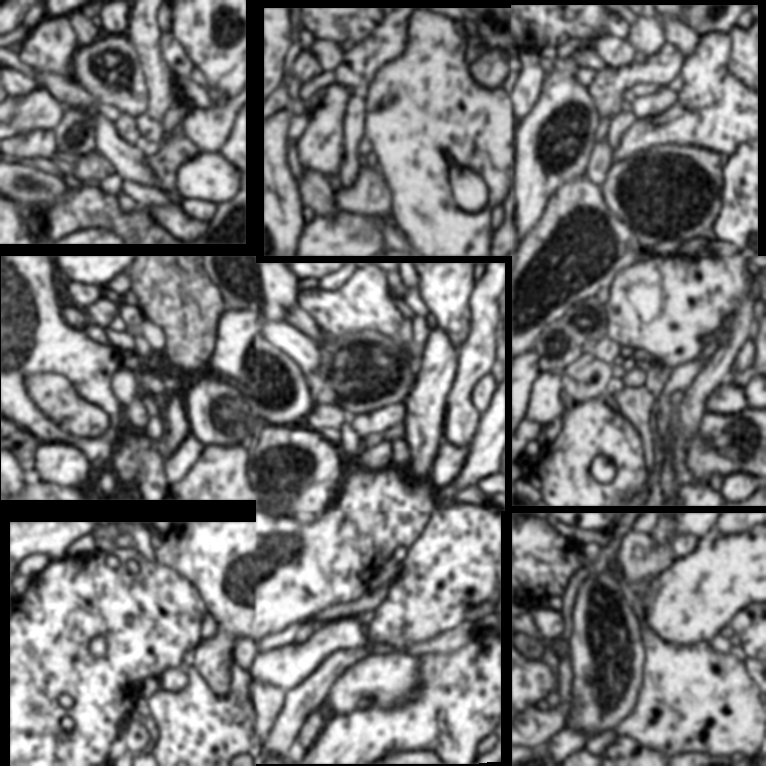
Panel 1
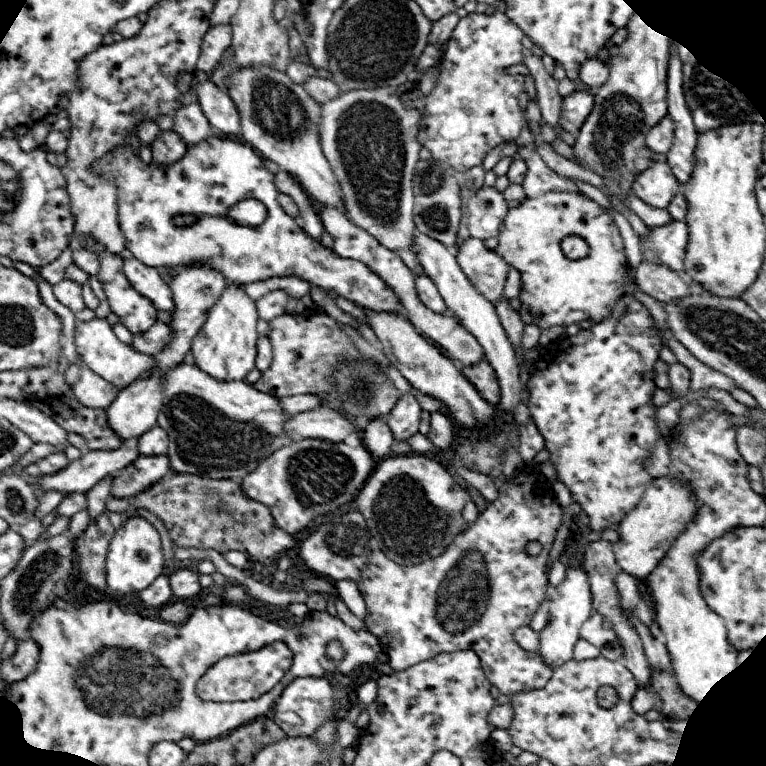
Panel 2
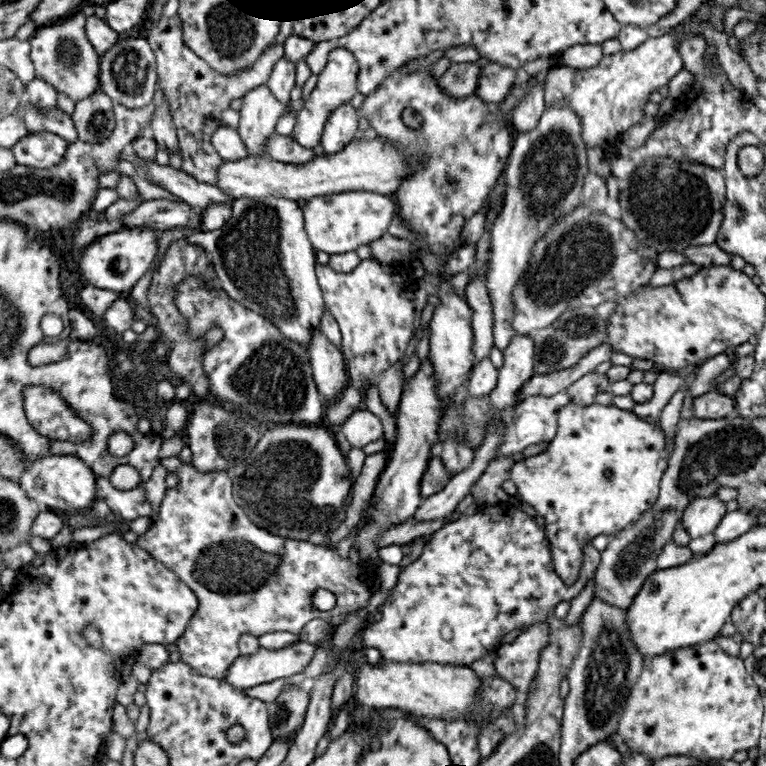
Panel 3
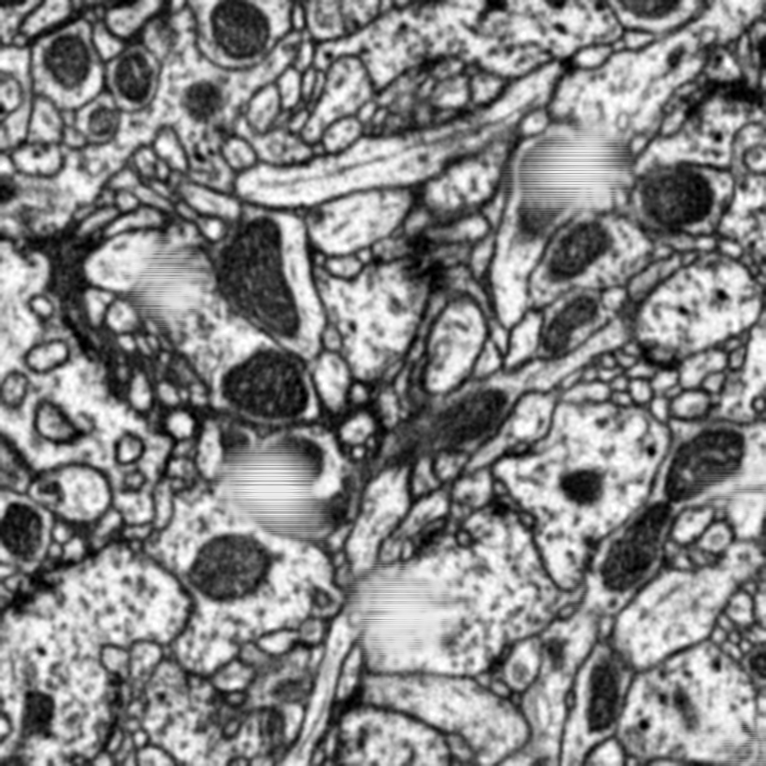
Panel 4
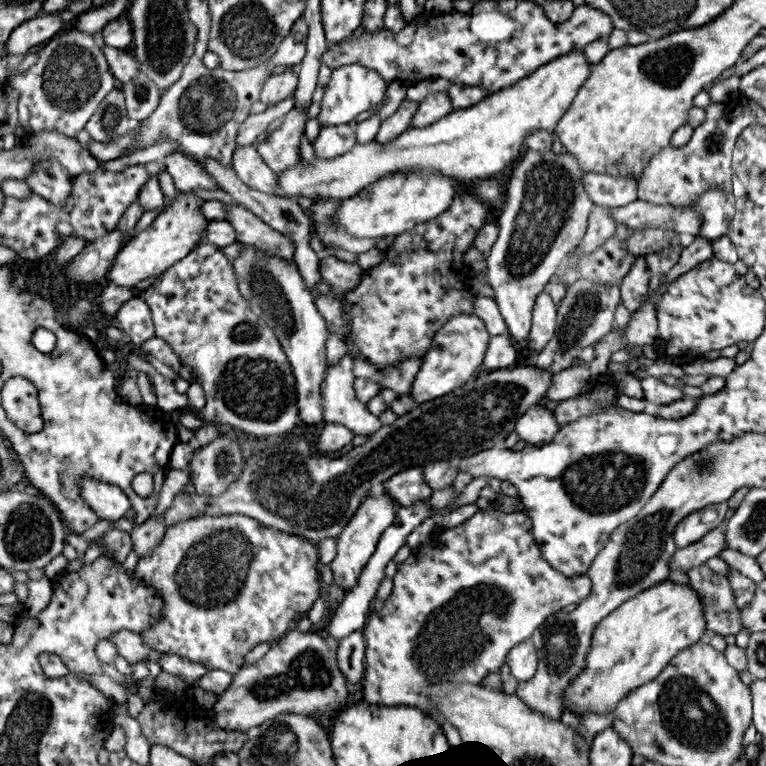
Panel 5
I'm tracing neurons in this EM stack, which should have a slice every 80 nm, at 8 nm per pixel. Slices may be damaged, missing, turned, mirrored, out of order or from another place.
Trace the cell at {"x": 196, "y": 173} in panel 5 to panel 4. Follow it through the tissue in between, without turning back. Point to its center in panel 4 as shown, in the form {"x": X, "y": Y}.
{"x": 166, "y": 146}

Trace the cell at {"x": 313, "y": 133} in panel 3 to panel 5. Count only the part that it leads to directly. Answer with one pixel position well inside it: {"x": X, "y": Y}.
{"x": 353, "y": 89}

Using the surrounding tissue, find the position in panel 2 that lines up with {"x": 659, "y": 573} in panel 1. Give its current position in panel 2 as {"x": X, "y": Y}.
{"x": 684, "y": 247}

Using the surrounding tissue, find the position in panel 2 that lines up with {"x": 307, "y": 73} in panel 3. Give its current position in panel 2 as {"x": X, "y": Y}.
{"x": 85, "y": 278}

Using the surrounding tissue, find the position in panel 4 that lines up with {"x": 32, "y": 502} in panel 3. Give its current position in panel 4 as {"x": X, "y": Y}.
{"x": 43, "y": 508}

